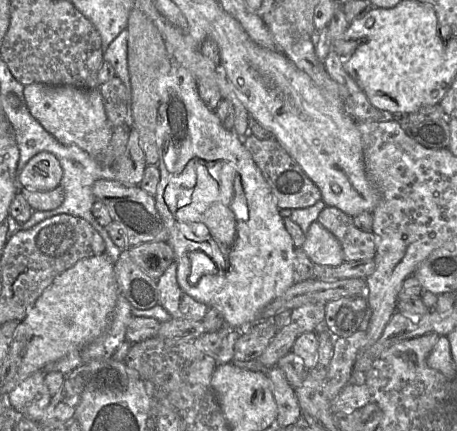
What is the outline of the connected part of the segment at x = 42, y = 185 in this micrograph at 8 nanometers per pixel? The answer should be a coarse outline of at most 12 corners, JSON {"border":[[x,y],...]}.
{"border":[[50,152],[34,155],[18,188],[50,191],[63,170]]}

